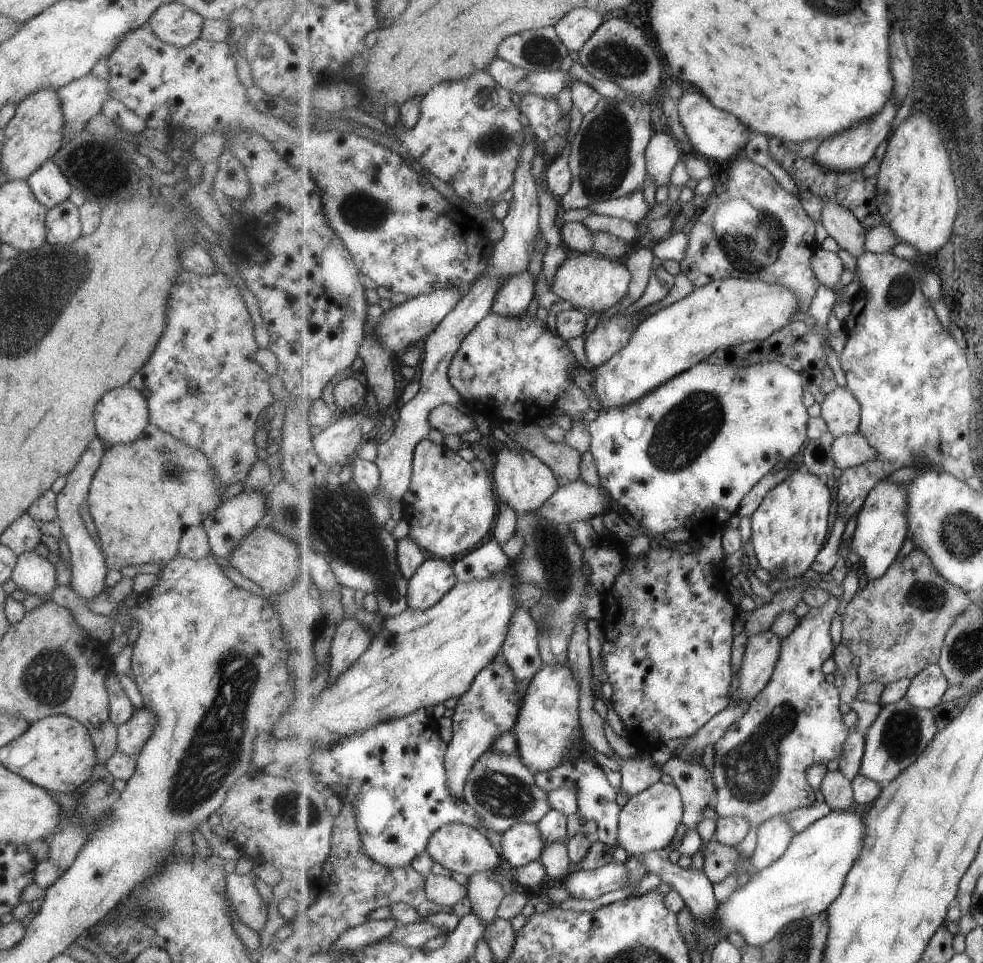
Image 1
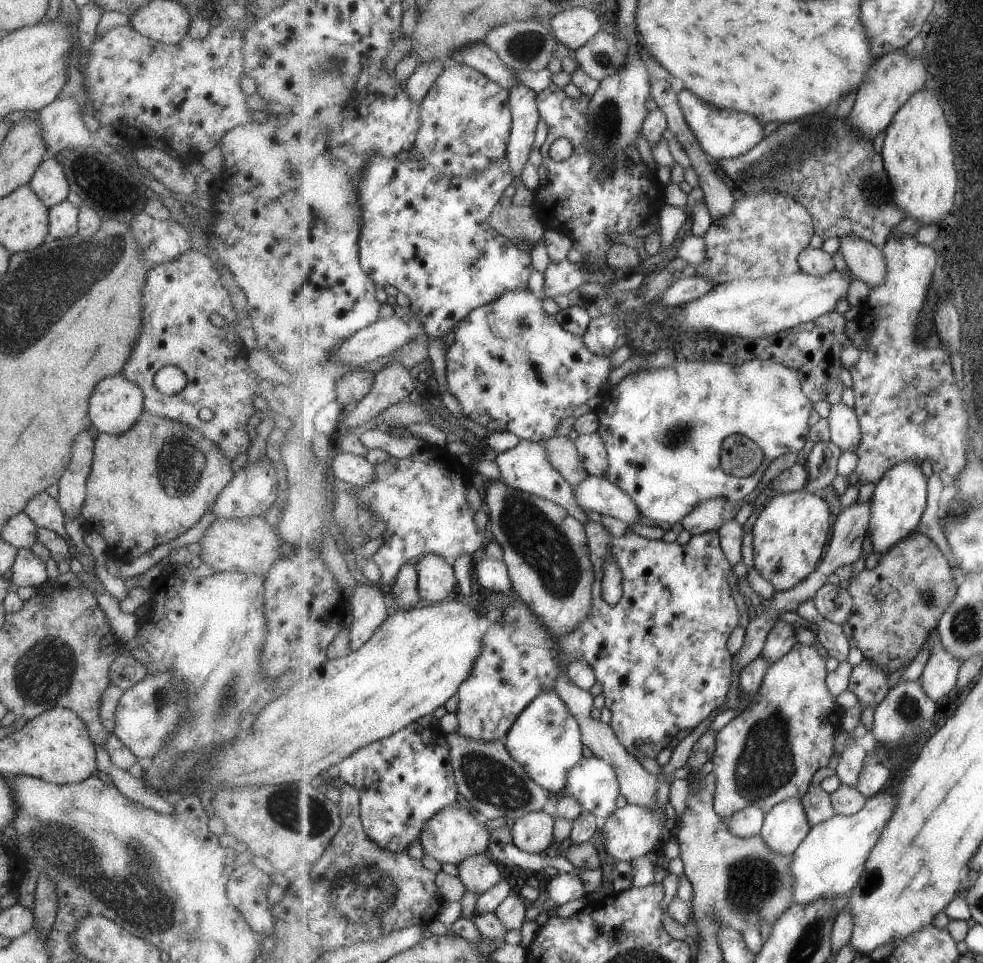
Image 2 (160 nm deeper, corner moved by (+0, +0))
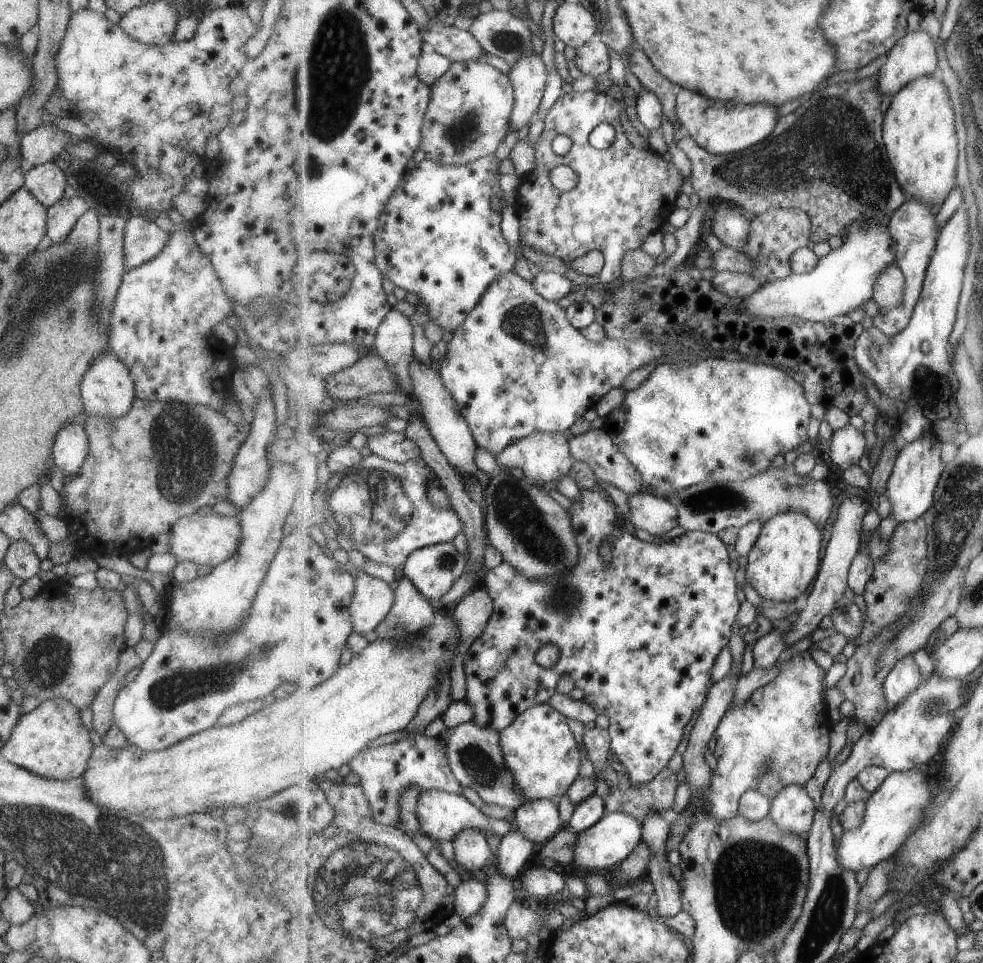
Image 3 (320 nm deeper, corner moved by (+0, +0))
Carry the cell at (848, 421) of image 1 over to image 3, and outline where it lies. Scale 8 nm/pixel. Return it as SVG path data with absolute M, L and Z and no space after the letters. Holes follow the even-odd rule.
M848 423L834 432L830 455L835 465L841 470L847 470L861 462L865 448L867 448L865 434Z

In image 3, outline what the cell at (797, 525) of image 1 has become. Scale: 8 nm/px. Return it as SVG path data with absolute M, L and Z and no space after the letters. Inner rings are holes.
M785 510L771 520L763 524L758 542L748 554L748 563L745 567L745 580L756 590L763 599L775 601L795 601L801 594L809 593L814 581L818 578L821 561L821 550L823 550L823 528L811 514L805 512L795 512L795 510Z

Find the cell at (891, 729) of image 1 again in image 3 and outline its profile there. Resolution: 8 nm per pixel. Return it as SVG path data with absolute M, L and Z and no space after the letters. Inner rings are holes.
M909 654L903 658L893 671L887 676L884 685L885 700L887 700L887 710L891 712L897 708L911 692L915 692L921 684L921 668L915 662L915 656Z

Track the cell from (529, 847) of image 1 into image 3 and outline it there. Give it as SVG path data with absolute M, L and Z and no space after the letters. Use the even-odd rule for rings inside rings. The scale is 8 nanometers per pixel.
M554 799L525 801L514 814L517 829L542 846L565 826L559 802Z

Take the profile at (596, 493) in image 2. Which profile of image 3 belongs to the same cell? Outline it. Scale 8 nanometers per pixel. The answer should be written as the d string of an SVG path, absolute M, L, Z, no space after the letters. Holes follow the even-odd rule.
M637 493L628 498L631 526L655 536L663 536L673 530L677 520L677 505L669 499L657 497L649 493Z

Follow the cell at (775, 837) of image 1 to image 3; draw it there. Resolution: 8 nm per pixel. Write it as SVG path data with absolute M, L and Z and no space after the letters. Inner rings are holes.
M791 784L772 800L770 815L784 833L810 832L816 808L806 786Z

